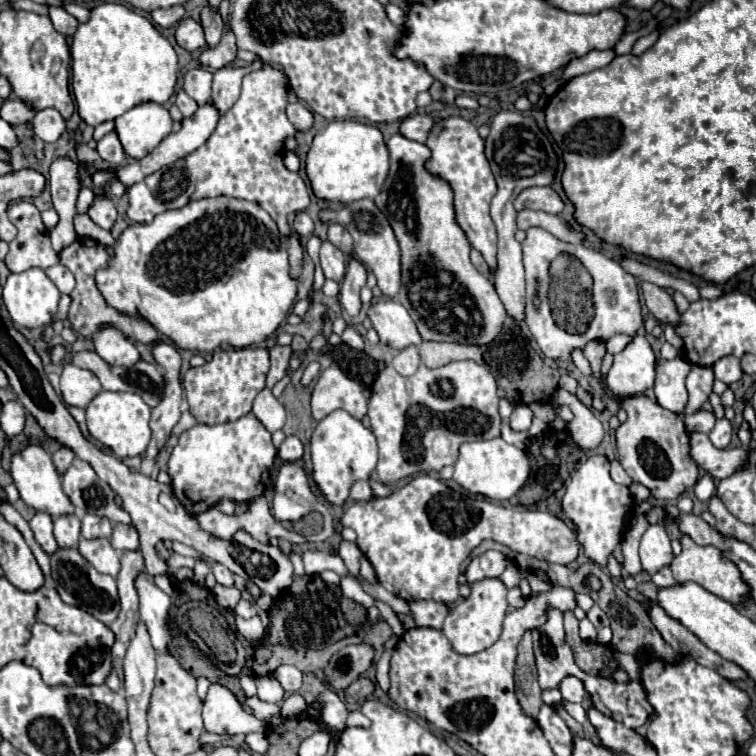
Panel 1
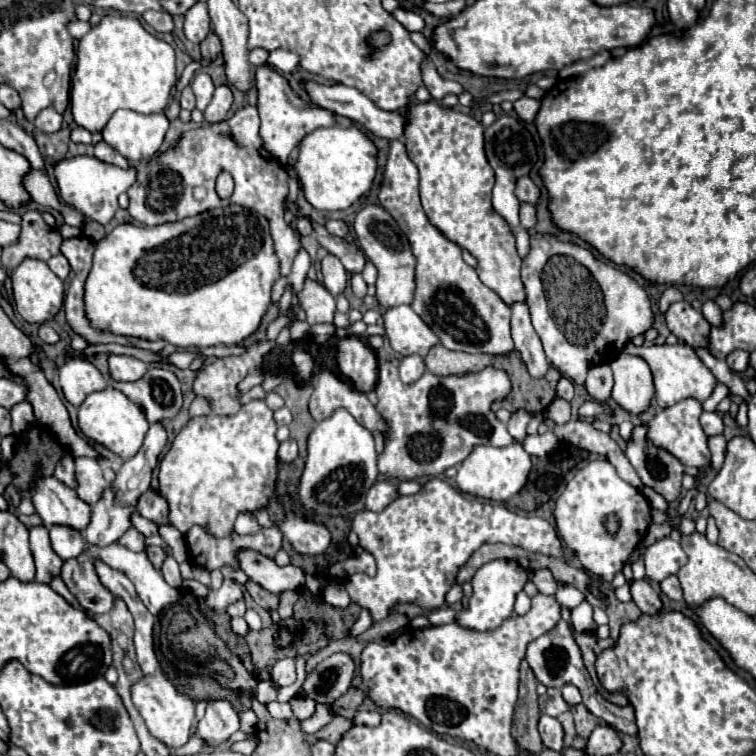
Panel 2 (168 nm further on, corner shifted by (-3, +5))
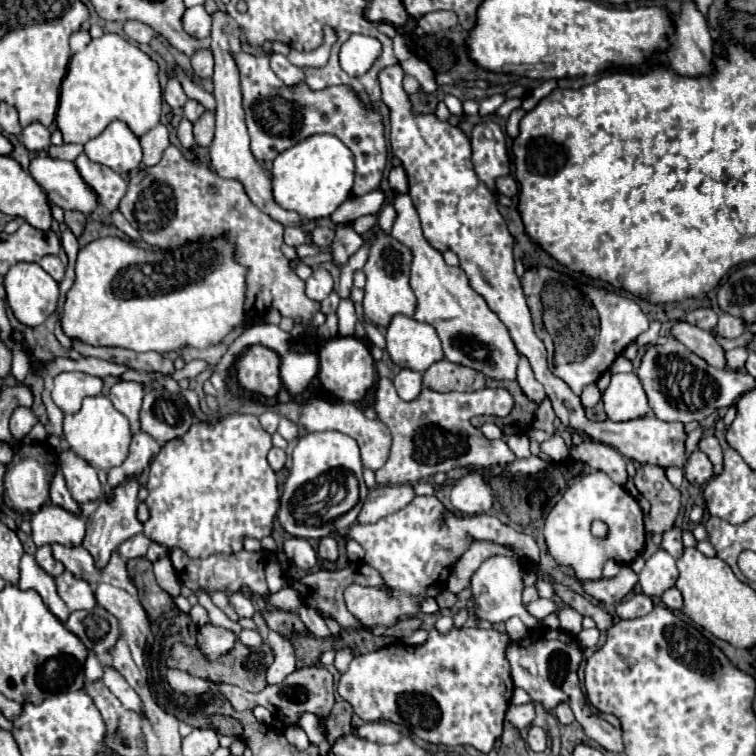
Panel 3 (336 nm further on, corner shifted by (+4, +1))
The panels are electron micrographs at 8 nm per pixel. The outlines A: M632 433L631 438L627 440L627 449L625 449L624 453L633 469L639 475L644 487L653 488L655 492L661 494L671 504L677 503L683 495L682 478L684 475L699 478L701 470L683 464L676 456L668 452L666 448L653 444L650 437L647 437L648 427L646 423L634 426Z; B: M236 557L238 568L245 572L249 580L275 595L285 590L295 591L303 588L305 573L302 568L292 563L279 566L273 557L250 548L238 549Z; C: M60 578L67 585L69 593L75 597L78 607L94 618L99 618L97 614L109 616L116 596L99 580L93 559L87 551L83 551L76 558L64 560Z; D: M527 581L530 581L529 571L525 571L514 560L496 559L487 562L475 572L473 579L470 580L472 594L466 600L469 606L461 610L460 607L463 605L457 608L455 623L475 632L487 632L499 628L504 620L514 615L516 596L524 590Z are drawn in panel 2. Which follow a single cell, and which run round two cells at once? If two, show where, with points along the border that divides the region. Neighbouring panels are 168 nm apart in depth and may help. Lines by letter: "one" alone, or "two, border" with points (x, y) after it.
A: one
B: one
C: one
D: one

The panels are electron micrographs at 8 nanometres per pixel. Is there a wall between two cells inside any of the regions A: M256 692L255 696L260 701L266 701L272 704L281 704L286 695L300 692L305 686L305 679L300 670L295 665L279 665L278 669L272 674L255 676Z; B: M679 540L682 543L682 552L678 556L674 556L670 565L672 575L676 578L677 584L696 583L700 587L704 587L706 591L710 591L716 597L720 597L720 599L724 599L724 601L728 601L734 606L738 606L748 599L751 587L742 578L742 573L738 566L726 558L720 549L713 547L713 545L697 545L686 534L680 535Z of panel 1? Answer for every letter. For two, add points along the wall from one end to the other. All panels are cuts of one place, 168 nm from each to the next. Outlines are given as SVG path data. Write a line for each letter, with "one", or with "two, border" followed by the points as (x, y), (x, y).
A: two, border (270, 674), (279, 684), (286, 694)
B: one

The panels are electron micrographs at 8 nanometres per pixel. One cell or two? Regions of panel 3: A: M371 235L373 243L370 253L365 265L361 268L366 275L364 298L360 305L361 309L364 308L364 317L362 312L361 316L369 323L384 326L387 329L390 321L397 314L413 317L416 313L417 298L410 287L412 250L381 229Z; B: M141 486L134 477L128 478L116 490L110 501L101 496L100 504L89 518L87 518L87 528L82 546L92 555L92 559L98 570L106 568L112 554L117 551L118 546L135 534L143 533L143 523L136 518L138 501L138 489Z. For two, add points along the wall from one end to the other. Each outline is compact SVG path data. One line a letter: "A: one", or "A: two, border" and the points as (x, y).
A: one
B: one

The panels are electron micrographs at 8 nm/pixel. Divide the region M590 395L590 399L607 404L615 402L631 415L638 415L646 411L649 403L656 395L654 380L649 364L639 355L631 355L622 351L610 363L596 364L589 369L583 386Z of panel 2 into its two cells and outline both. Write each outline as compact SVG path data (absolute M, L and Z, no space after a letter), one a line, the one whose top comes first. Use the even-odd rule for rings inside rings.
M622 351L610 362L614 386L611 402L615 402L631 415L646 411L656 395L649 364L639 355Z
M610 363L596 364L589 369L583 388L590 395L590 399L607 404L611 402L614 377Z

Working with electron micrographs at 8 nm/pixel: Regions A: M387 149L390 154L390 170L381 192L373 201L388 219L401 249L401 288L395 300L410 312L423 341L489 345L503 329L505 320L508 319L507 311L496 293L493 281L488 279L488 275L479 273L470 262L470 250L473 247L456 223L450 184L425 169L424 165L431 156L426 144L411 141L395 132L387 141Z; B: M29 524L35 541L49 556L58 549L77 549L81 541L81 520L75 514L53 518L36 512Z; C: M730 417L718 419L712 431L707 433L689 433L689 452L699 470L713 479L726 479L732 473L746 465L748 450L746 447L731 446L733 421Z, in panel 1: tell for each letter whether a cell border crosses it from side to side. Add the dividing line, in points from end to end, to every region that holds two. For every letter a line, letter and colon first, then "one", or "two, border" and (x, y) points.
A: one
B: two, border (53, 518), (52, 533), (59, 548)
C: two, border (709, 434), (709, 440), (718, 448), (730, 446)

